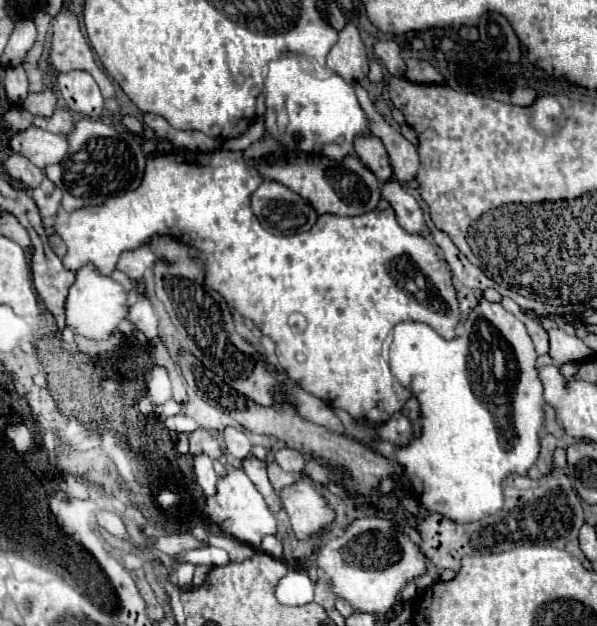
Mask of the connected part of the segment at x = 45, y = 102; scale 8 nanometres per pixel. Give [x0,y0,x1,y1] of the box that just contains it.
[24,89,56,117]

